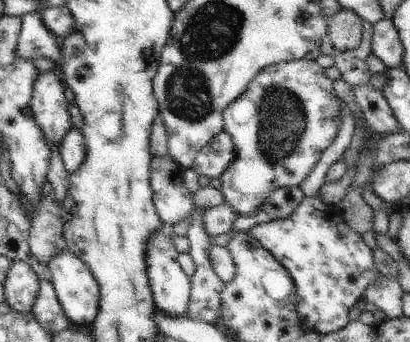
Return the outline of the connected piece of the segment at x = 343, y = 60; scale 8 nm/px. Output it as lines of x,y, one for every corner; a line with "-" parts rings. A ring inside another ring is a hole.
363,20
362,39
357,48
333,55
334,65
339,70
342,79
350,86
367,86
371,82
371,72
367,60
372,53
372,24

